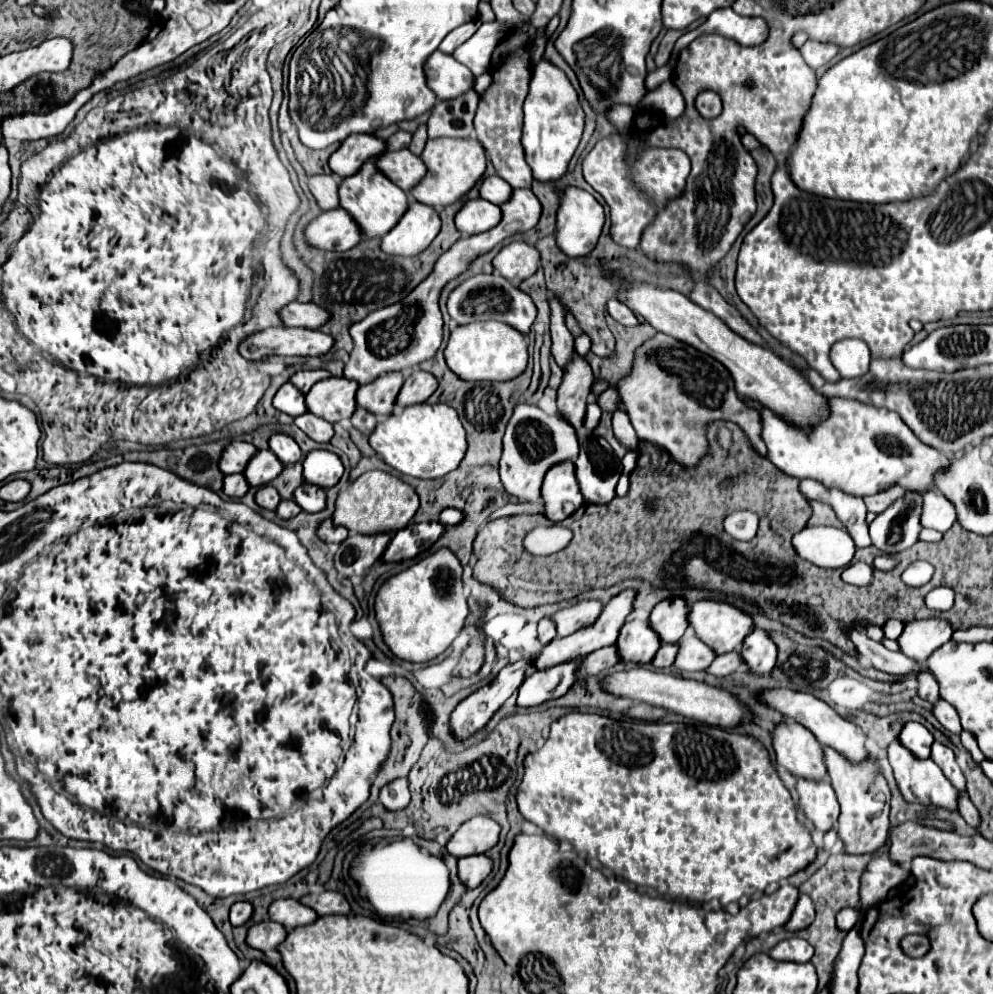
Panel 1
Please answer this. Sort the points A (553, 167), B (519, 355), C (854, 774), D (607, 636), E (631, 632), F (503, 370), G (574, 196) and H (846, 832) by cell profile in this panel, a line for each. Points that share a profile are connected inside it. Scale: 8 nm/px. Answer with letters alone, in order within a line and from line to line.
A
B F
C H
D
E
G

